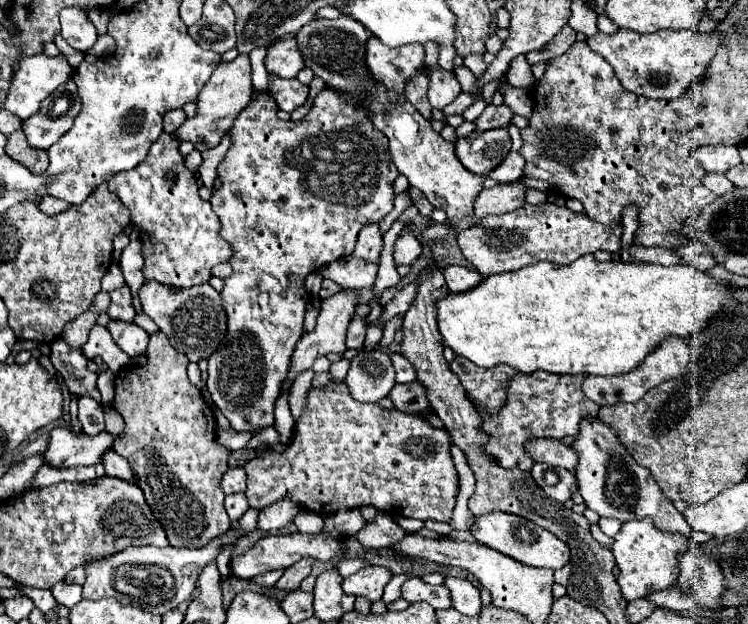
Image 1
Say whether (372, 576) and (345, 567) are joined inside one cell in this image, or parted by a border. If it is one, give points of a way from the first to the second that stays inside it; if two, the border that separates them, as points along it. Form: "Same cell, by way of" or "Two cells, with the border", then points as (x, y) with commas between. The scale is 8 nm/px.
Two cells, with the border (344, 578), (361, 569), (366, 569), (370, 564)

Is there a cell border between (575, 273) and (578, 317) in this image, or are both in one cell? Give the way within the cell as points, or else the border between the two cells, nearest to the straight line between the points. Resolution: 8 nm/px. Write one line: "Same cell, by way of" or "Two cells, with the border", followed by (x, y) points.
Same cell, by way of (585, 319)

